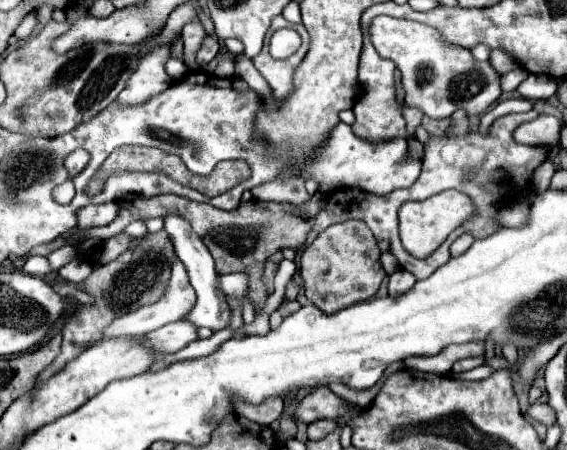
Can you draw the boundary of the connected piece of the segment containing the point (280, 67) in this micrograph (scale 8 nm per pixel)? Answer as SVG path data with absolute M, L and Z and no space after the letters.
M276 16L276 18L272 20L272 26L270 26L268 34L266 34L266 40L270 40L270 36L274 34L274 30L278 30L278 28L294 28L294 30L298 30L298 34L302 36L302 46L300 46L300 50L298 50L296 54L292 54L290 58L286 58L286 60L274 60L274 58L268 54L268 42L266 42L264 48L262 48L262 52L254 58L254 66L256 66L258 72L264 74L266 82L272 86L274 98L276 98L278 102L282 102L282 100L286 100L286 98L292 94L292 90L294 90L292 76L294 76L296 68L300 66L300 62L304 60L304 56L306 56L306 52L308 52L310 36L308 36L304 24L292 24L292 22L284 20L282 16Z

